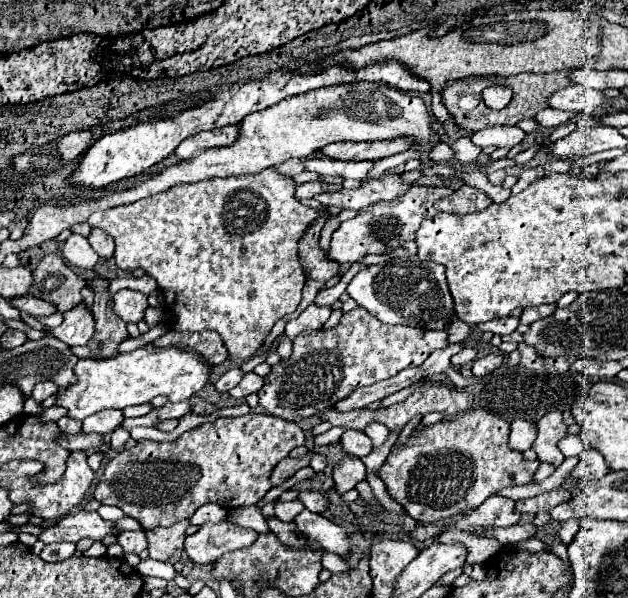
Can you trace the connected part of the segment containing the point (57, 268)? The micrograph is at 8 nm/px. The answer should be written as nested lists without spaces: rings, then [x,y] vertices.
[[[60,255],[44,257],[32,271],[32,277],[34,283],[30,287],[30,295],[54,303],[60,313],[74,309],[82,301],[80,289],[86,281],[82,281]]]

